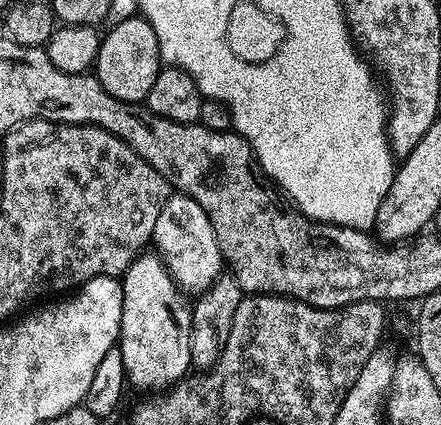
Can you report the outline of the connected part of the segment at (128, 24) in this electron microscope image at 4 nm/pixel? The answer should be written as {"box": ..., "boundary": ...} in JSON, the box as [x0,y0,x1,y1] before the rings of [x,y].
{"box":[93,16,163,103],"boundary":[[[136,16],[123,20],[106,32],[100,39],[93,67],[96,78],[111,96],[119,100],[138,103],[146,101],[149,90],[163,69],[159,37],[153,32],[151,22],[142,16]]]}

